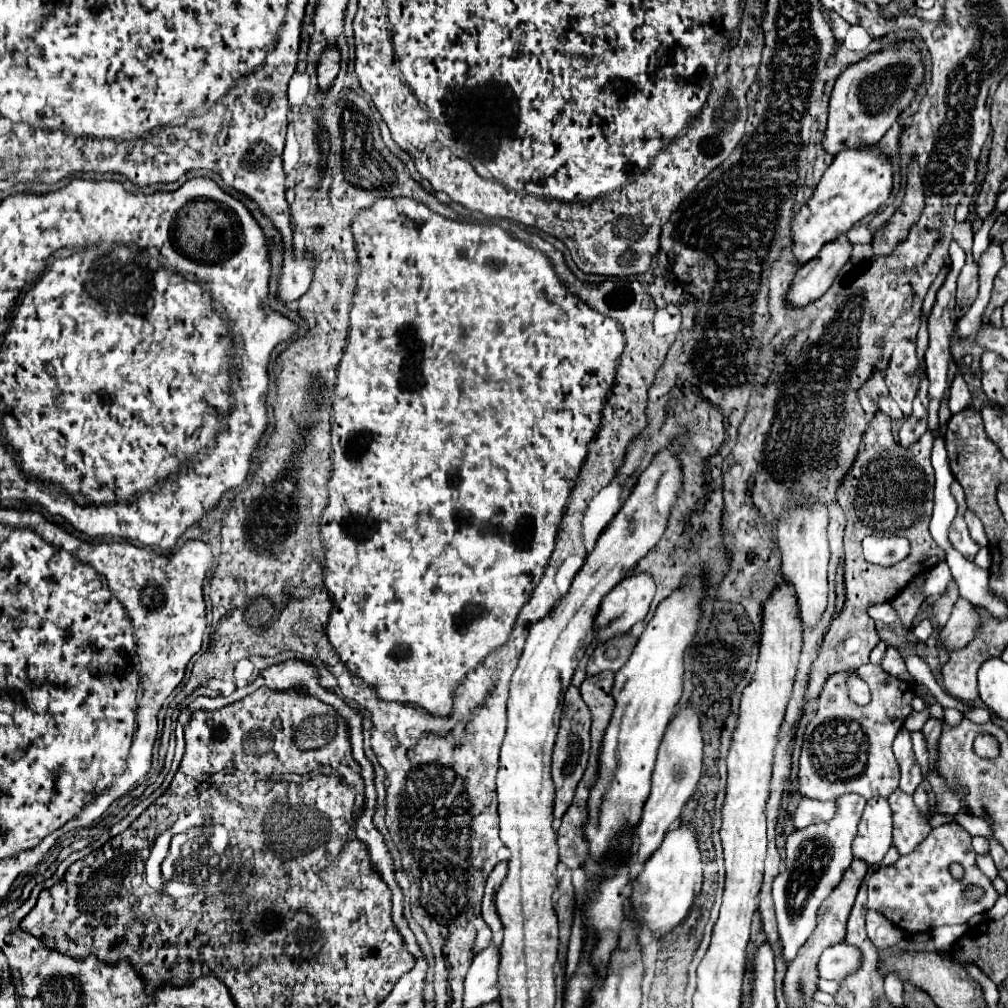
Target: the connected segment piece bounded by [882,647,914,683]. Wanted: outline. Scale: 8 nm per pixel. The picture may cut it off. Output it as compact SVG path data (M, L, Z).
M888 647L886 655L884 655L884 659L882 659L882 669L884 669L886 673L890 673L892 677L898 677L898 679L902 679L902 681L906 681L906 683L914 683L914 677L908 673L902 655L900 655L894 647Z

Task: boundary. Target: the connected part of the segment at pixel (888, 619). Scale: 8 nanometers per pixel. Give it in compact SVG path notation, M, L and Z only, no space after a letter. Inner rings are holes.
M884 602L879 604L871 604L868 613L874 621L882 621L882 623L894 623L898 619L898 611L892 607L890 602Z

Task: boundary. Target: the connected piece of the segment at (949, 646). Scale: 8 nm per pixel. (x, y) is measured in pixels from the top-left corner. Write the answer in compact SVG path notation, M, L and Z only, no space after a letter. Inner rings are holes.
M958 599L948 623L940 633L946 653L970 643L970 639L974 639L976 625L978 625L978 615L974 613L974 605L970 605L964 599Z

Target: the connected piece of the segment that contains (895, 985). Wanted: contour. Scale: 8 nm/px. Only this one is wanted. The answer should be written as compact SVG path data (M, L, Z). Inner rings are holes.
M892 971L892 973L886 975L884 991L886 991L888 1001L890 1001L894 1007L902 1007L902 981L900 981L898 973Z

